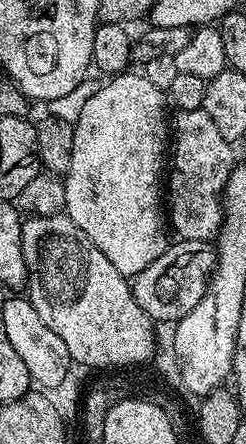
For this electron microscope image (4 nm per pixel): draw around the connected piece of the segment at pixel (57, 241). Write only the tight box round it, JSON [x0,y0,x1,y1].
[22,215,154,367]

